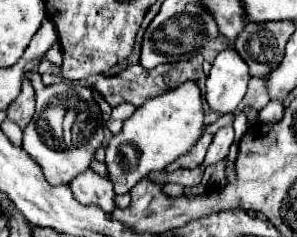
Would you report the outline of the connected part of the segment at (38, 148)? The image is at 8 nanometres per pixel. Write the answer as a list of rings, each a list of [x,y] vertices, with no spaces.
[[[31,73],[31,85],[37,93],[37,109],[29,125],[23,129],[23,149],[41,165],[45,179],[49,185],[69,185],[75,175],[81,171],[89,169],[91,159],[95,157],[95,151],[99,145],[103,145],[103,121],[101,121],[101,111],[99,105],[93,101],[93,91],[83,85],[67,85],[67,83],[57,83],[45,87],[39,79],[39,73]]]

